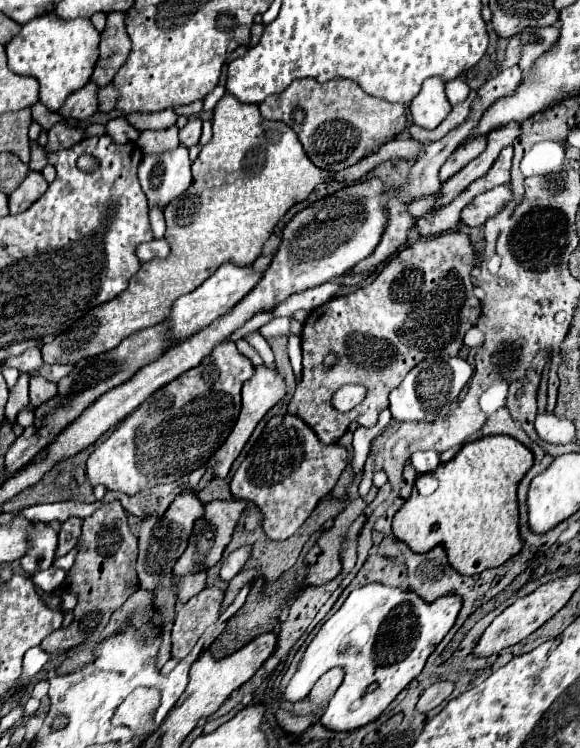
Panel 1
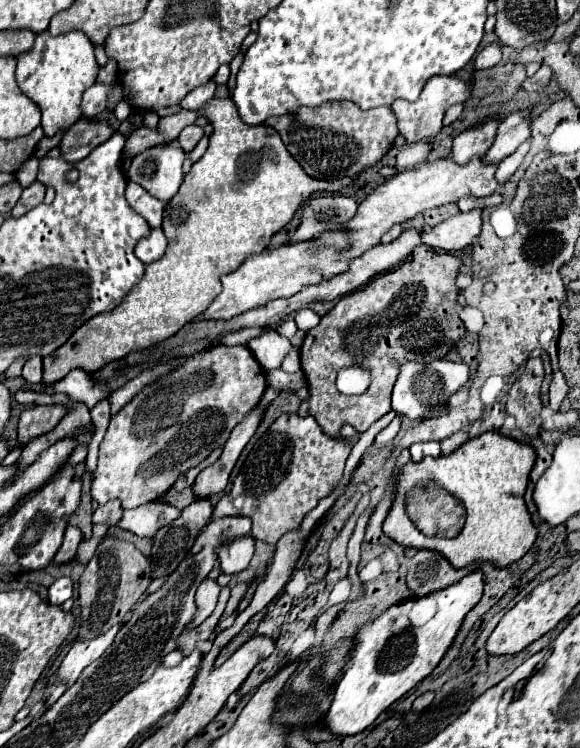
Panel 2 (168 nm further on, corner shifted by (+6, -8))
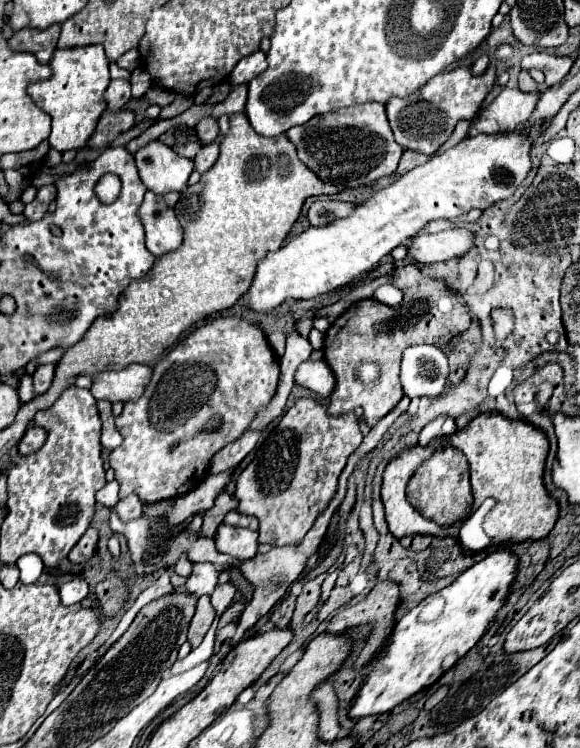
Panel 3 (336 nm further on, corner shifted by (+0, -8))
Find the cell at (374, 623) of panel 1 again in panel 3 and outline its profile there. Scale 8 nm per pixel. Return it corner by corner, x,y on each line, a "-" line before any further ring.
498,549
466,569
462,575
458,575
452,585
442,589
442,597
446,603
436,621
418,621
420,607
408,611
398,621
398,625
394,625
394,633
390,635
384,657
374,663
372,671
364,679
358,697
350,709
350,717
360,719
366,715
392,711
396,705
416,695
420,689
434,685
442,675
444,657
448,653
458,653
458,657
464,657
496,621
498,611
504,607
512,589
516,571
518,557
510,549

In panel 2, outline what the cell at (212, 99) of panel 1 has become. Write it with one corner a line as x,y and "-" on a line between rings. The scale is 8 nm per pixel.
208,81
206,85
200,85
196,87
192,93
188,93
184,99
182,99
182,109
190,109
190,111
198,111
202,109
212,97
214,97
214,91
216,91
216,83
214,81

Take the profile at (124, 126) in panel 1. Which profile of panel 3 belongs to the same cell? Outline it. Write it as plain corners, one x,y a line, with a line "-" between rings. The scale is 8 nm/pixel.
178,125
174,129
168,129
166,133
162,133
158,137
158,141
162,141
164,145
172,147
178,155
194,159
196,153
202,149
202,141
196,135
194,127
186,127
186,125

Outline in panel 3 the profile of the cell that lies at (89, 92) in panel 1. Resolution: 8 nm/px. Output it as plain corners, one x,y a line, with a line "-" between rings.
126,79
110,81
110,85
108,85
106,93
104,93
104,99
106,99
110,111
122,109
130,101
130,83

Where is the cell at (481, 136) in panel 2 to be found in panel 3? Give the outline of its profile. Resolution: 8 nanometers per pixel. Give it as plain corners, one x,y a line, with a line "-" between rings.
542,87
532,93
524,93
520,89
502,89
502,93
480,111
482,115
470,127
470,137
476,137
478,133
514,131
518,125
528,121
542,91

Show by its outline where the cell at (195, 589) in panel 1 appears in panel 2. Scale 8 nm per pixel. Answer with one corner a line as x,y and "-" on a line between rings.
206,579
206,581
200,583
200,587
198,587
198,591
196,591
195,594
195,603
198,605
198,615
195,615
185,628
193,629
199,626
200,623
214,611
216,601
218,601
218,593
220,593
220,587
218,587
216,581

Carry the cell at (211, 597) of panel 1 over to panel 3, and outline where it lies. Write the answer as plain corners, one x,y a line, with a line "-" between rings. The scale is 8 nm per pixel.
232,583
216,585
216,589
210,595
210,601
212,601
212,605
214,605
214,609
216,609
218,615
222,615
226,611
226,607
232,603
232,599
234,599
234,587
232,587

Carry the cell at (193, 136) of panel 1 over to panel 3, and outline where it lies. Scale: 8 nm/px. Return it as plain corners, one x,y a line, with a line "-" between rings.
204,117
204,119
200,119
198,125
196,125
196,133
198,133
198,137
200,137
200,141
202,141
204,145
212,143
212,141
218,137
218,133
220,133
220,129
218,129
218,119
214,119
214,117

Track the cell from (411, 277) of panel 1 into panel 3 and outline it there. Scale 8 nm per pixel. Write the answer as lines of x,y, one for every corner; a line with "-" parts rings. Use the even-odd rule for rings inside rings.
416,265
396,269
394,285
404,291
404,301
400,307
388,307
374,299
360,301
340,315
336,323
332,323
324,339
326,361
336,375
336,389
328,411
332,415
340,415
362,407
368,427
374,427
374,423
390,413
402,399
402,383
398,375
402,351
418,343
444,347
450,339
462,335
472,321
468,309
456,299
452,289
440,279
426,277
-
364,361
382,365
382,373
374,383
356,381
356,367

